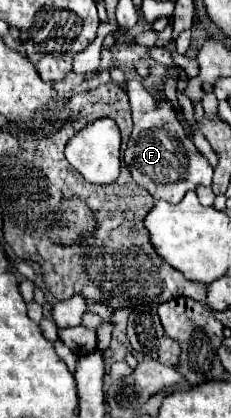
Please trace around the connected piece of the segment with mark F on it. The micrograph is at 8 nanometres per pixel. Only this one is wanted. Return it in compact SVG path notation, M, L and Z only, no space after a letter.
M130 81L130 107L134 131L126 145L124 163L140 187L144 187L154 199L180 203L188 189L196 189L196 185L212 185L214 169L208 159L200 155L192 139L186 137L168 99L156 99L148 93L142 81Z

